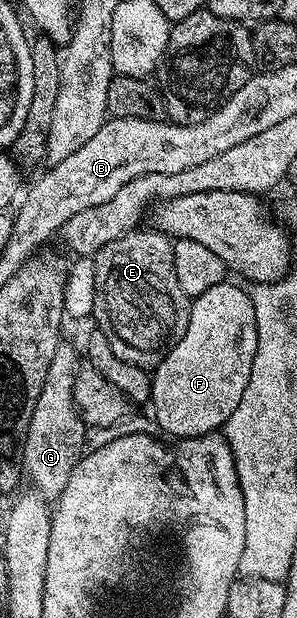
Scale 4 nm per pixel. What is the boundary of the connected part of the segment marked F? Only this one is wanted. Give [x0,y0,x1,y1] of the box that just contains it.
[150,280,257,439]

